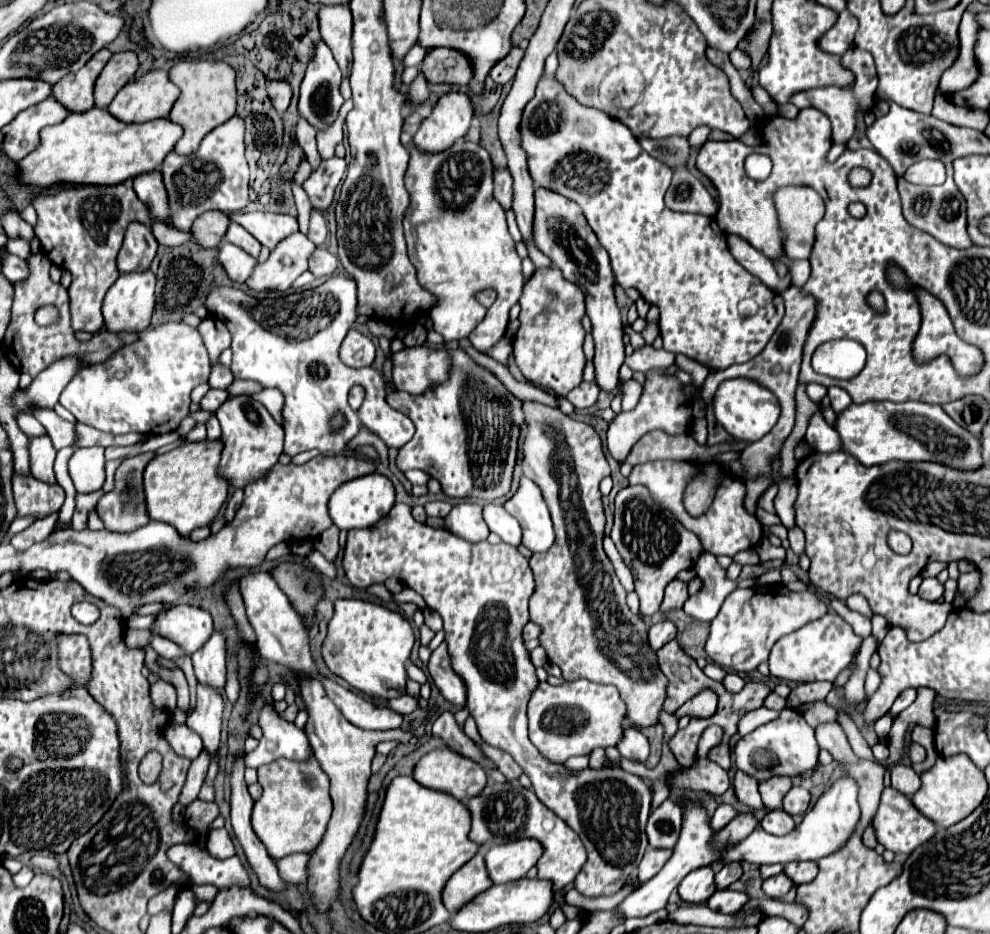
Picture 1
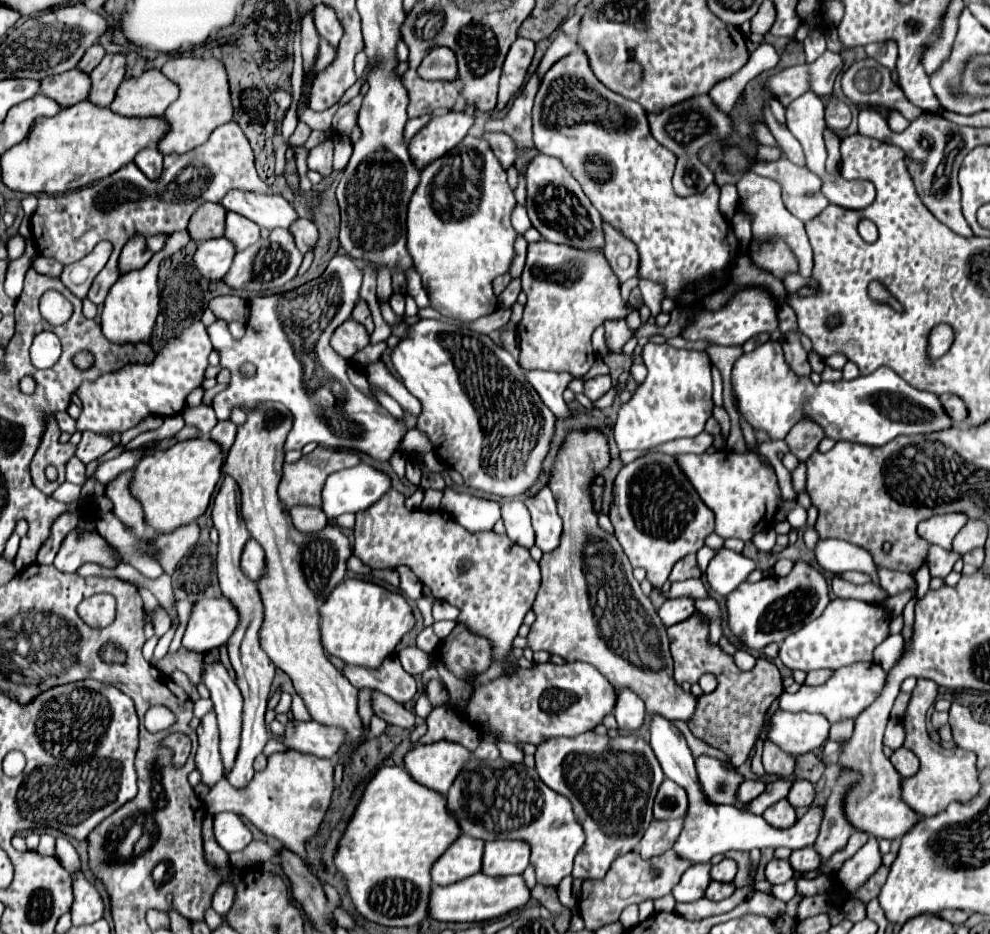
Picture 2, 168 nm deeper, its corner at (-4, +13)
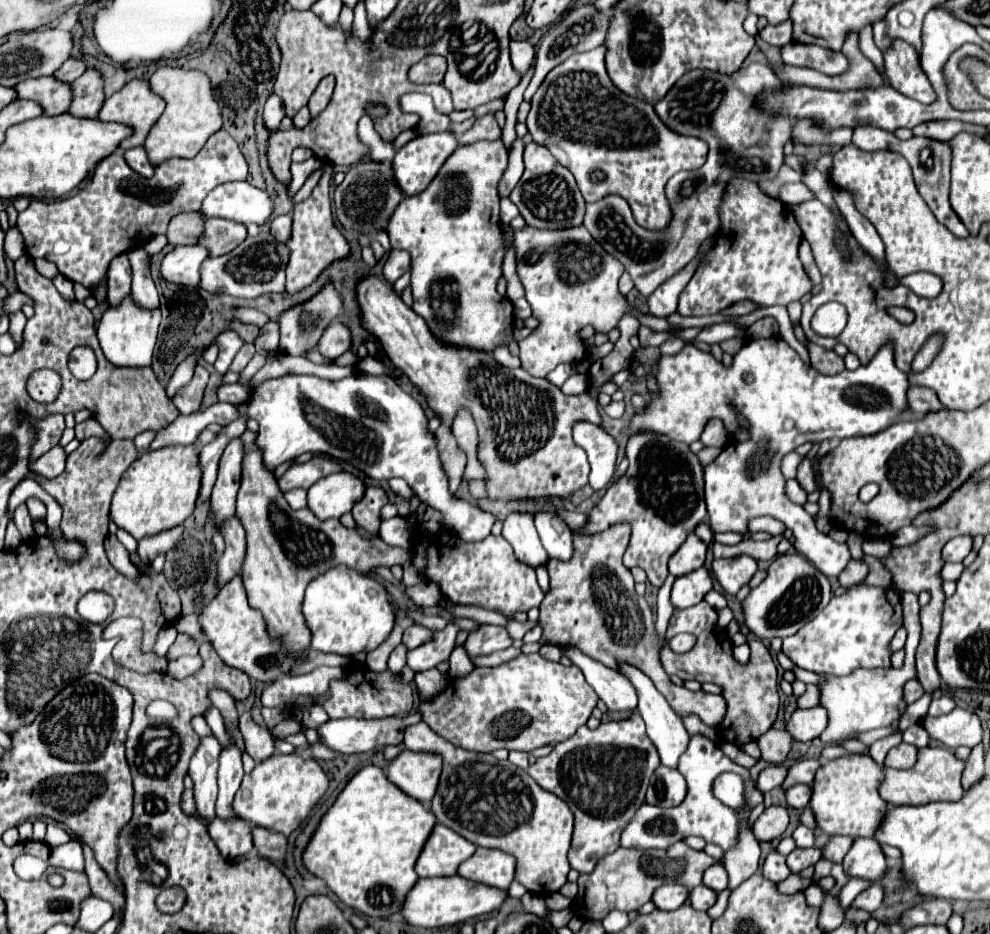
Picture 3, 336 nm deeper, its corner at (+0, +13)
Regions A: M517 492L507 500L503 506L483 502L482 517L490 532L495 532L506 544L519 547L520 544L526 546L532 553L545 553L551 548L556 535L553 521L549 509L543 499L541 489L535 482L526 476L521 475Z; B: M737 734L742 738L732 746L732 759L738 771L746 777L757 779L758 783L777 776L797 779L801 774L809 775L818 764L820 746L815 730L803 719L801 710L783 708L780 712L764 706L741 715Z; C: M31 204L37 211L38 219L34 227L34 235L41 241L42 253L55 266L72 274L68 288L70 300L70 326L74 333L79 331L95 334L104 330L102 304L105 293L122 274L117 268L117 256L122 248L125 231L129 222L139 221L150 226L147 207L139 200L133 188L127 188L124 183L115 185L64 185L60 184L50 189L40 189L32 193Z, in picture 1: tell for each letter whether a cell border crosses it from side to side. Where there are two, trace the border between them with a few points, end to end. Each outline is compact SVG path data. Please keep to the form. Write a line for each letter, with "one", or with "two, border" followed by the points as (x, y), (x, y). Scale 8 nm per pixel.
A: two, border (503, 506), (518, 522), (521, 530), (520, 541), (522, 543)
B: two, border (778, 712), (769, 721), (741, 736)
C: one

